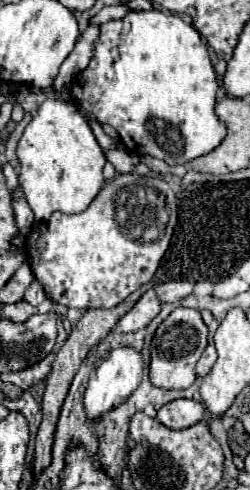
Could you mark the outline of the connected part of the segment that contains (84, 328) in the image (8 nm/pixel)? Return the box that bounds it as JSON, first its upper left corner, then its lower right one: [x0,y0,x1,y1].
[34,292,139,473]

